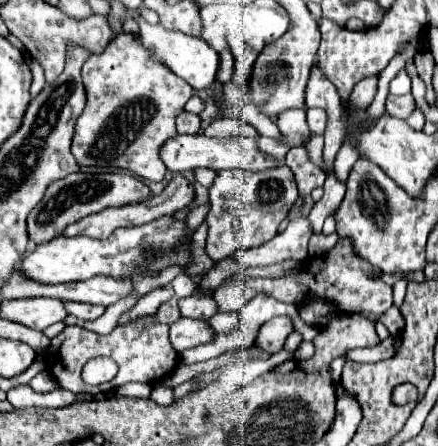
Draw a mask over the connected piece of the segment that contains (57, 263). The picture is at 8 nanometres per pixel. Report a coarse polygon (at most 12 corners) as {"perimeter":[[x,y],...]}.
{"perimeter":[[175,216],[117,228],[105,240],[57,236],[19,272],[39,284],[95,274],[133,276],[133,264],[189,264]]}

